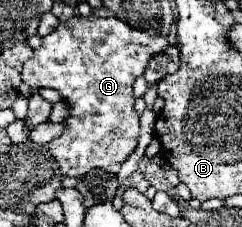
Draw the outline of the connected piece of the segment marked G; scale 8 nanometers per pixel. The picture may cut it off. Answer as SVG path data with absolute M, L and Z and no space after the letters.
M74 16L66 22L60 22L54 32L42 38L40 48L36 48L32 58L24 62L22 82L26 82L34 90L56 88L62 94L62 100L72 108L70 110L72 120L68 122L66 132L48 144L64 176L84 176L92 168L102 168L110 174L118 174L122 162L134 152L140 134L138 114L134 112L132 84L136 76L144 74L148 60L154 54L166 50L166 46L168 40L164 36L150 36L148 32L126 26L118 18L98 18L98 16L88 18Z

